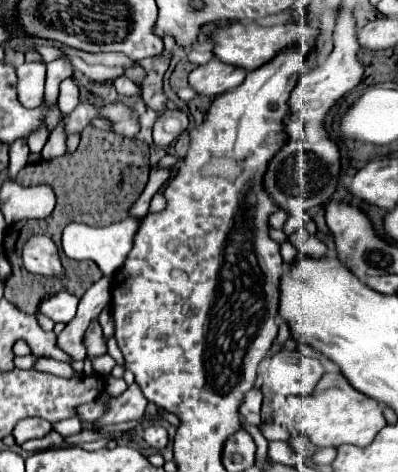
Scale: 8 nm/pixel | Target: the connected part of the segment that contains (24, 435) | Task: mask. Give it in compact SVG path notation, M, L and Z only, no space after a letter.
M28 417L18 421L18 429L16 429L16 445L22 445L28 439L36 439L36 437L44 437L52 431L52 423L48 423L46 419L40 417Z

